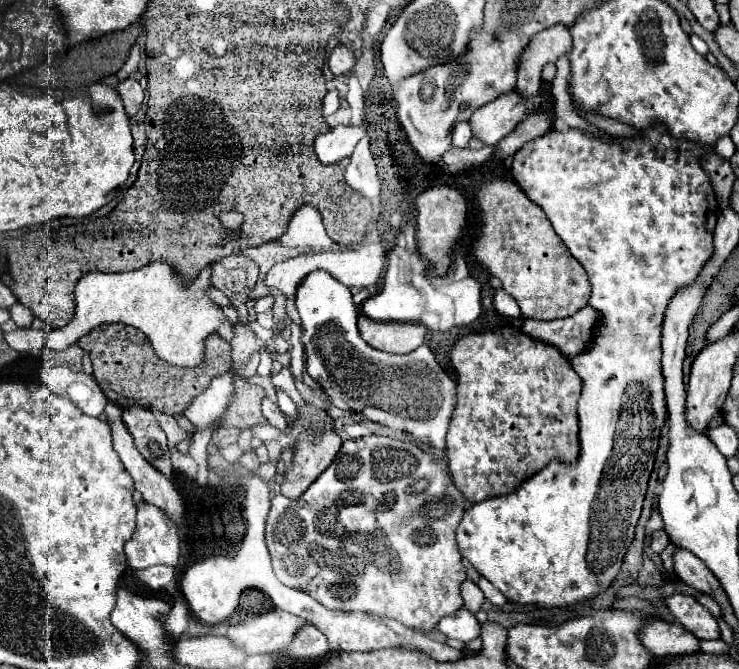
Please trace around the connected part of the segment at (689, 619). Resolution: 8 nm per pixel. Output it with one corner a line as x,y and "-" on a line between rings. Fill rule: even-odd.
675,594
665,600
671,616
699,640
717,640
721,638
719,624
707,608
703,608
695,598

